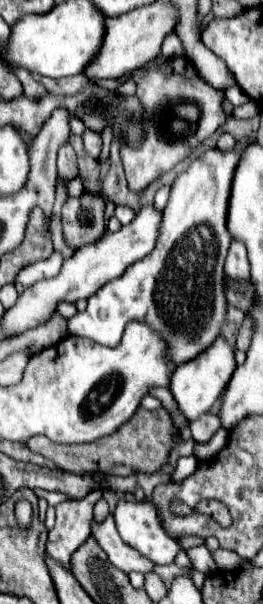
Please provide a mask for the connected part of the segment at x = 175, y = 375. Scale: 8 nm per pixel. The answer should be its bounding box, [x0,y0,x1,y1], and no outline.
[169,336,235,422]

